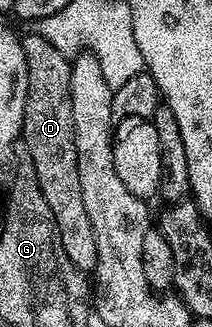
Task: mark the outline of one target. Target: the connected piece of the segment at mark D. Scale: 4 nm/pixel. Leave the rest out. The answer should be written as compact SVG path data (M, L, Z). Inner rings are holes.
M43 32L23 34L20 42L22 51L26 55L26 75L28 76L22 144L30 151L34 171L38 171L38 187L42 187L42 195L46 195L46 204L54 215L54 223L62 239L62 251L66 251L66 256L70 259L70 263L74 263L74 267L78 267L81 273L88 275L95 270L98 247L96 236L90 227L90 215L86 215L86 203L82 203L82 183L78 183L78 151L74 147L74 107L70 107L72 63L65 53L58 51L58 47L50 43L50 39L44 37Z

